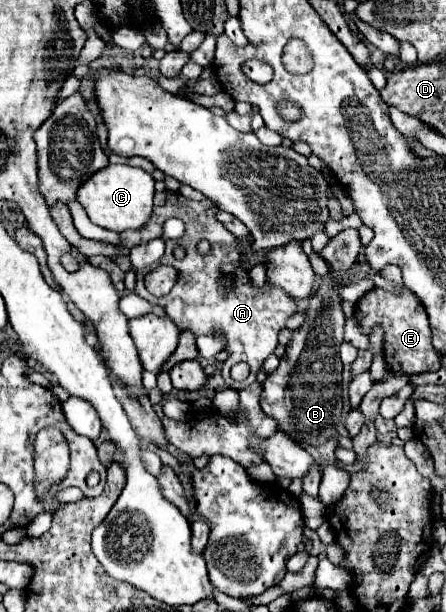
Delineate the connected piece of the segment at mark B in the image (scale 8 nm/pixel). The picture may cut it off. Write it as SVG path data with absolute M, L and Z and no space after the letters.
M333 275L323 277L317 293L309 301L307 321L293 331L293 341L287 345L287 353L281 359L279 369L263 383L261 407L265 415L275 419L279 431L303 447L319 447L333 439L343 413L343 363L339 359L339 345L343 343L345 315L341 311L337 287L339 283Z

